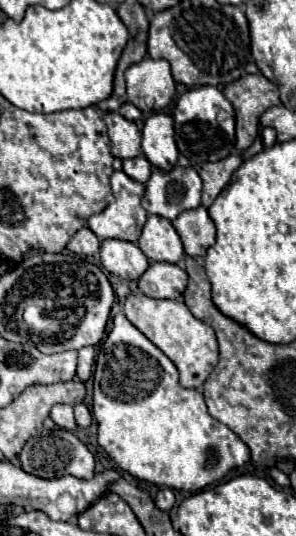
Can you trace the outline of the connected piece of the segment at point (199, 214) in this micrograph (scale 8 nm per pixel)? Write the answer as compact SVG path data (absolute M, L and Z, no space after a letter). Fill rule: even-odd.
M199 206L189 212L181 212L173 226L183 240L185 252L189 256L205 256L207 248L215 244L215 224L207 214L205 206Z

